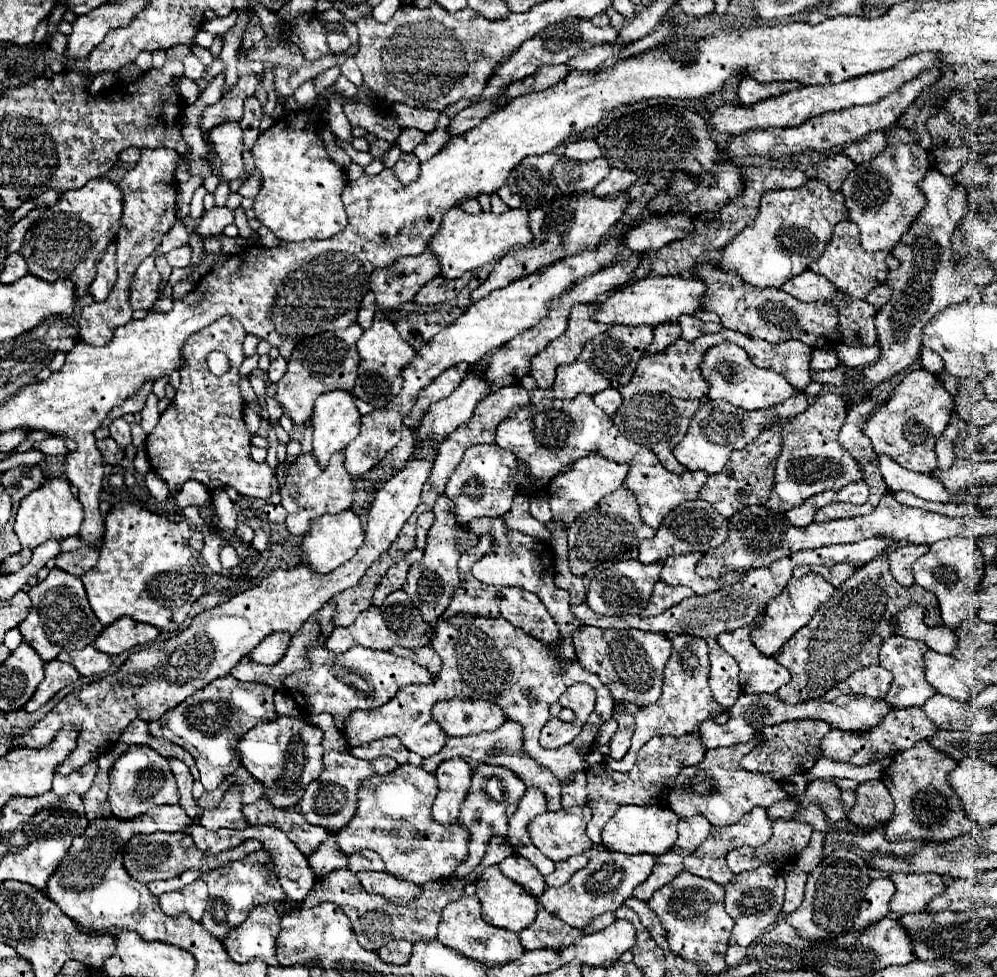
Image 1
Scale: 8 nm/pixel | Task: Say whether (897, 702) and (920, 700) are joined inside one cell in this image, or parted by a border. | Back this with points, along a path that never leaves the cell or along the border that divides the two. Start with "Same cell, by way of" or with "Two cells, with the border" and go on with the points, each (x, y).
Same cell, by way of (908, 698)

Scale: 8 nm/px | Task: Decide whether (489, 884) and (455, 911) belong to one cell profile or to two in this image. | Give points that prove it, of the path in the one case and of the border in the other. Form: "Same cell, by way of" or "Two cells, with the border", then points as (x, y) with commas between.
Two cells, with the border (475, 895), (481, 904), (482, 918), (490, 926), (518, 933)

